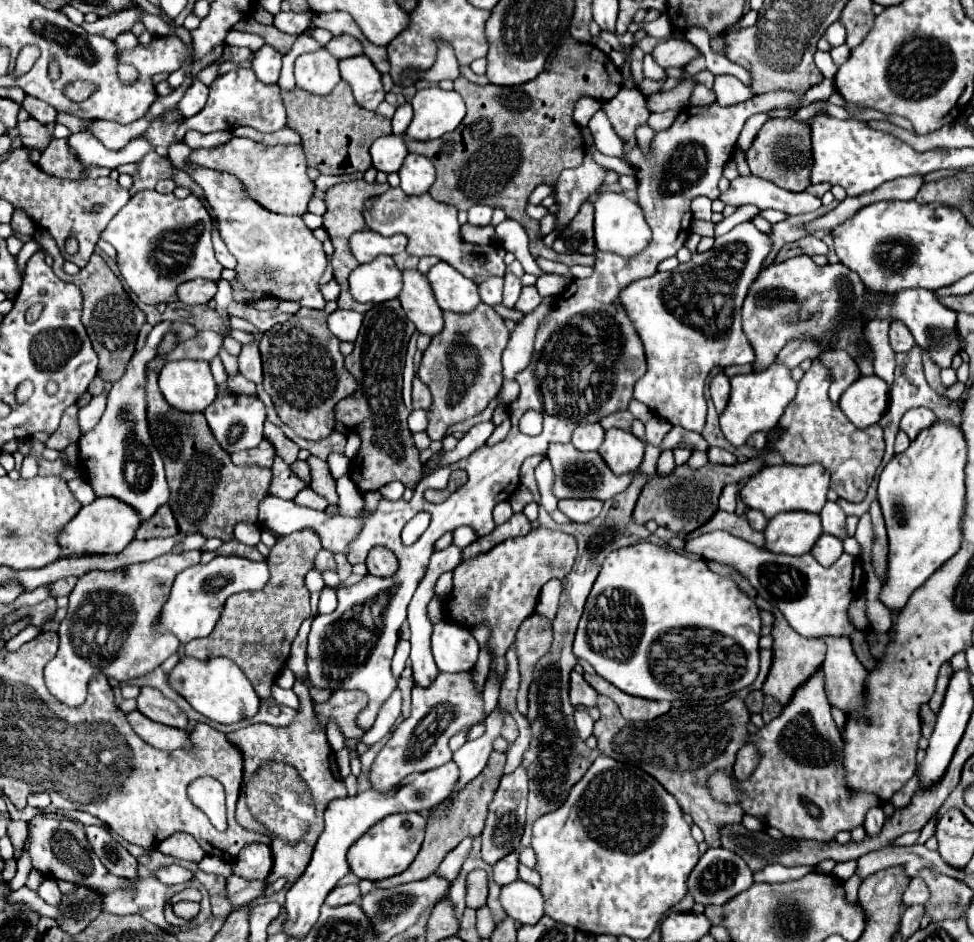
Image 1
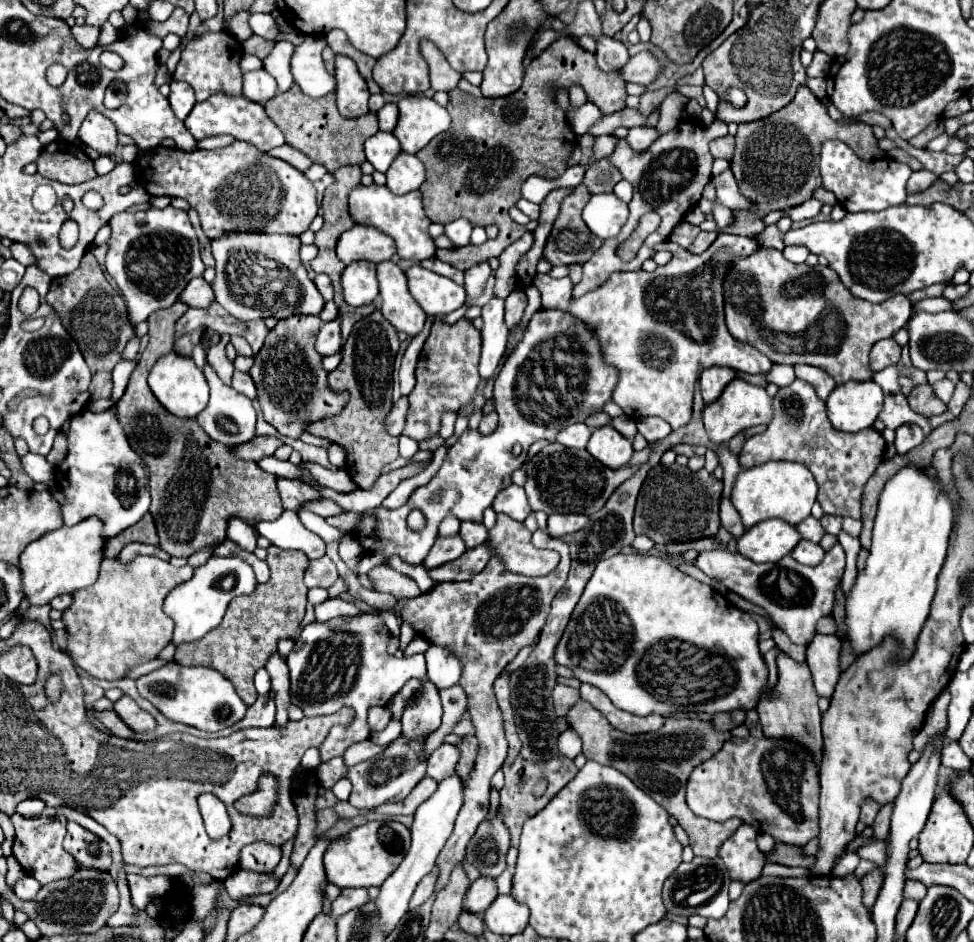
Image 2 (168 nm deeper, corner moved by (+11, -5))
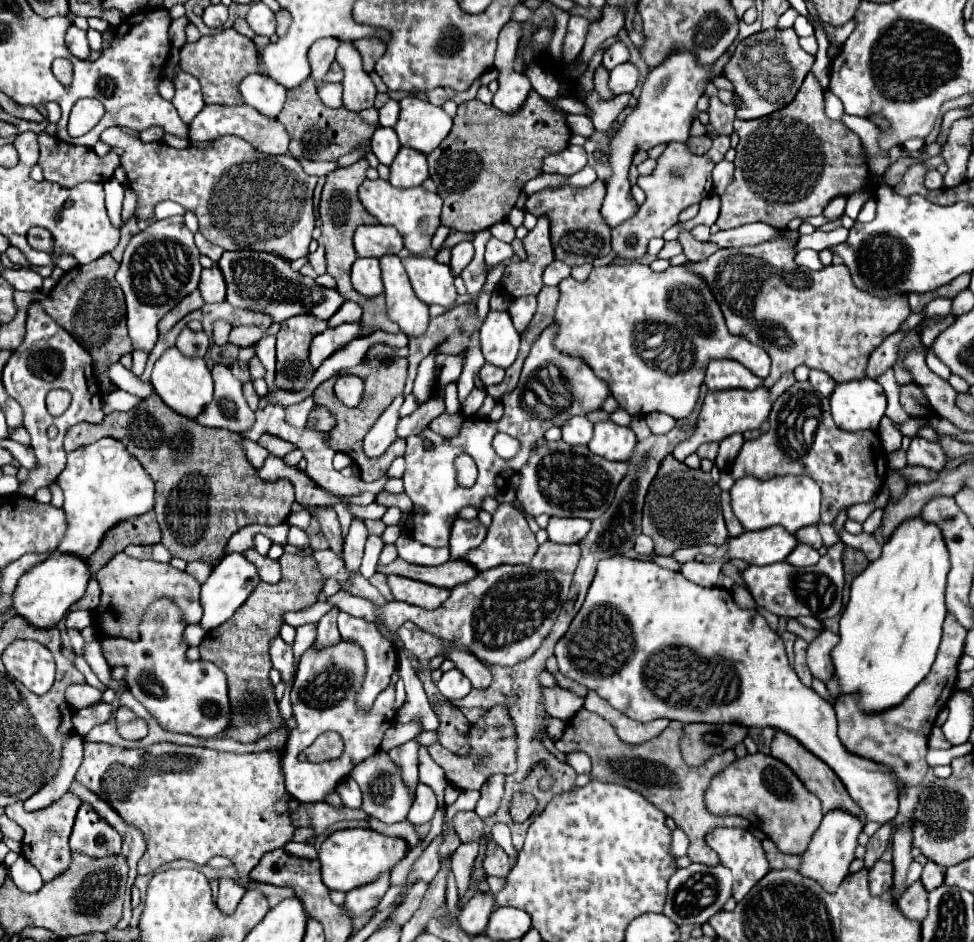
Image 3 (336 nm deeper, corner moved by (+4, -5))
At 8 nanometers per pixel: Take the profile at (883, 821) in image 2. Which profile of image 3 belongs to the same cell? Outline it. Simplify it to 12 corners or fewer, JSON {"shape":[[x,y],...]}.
{"shape":[[893,822],[883,824],[865,846],[869,870],[891,842]]}

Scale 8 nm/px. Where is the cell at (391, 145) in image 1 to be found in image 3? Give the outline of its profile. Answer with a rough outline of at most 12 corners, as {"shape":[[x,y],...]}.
{"shape":[[377,128],[371,152],[391,166],[401,144],[393,128]]}

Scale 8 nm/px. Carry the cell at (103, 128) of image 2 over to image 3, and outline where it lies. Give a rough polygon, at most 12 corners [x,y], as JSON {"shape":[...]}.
{"shape":[[121,128],[137,220],[163,200],[223,250],[309,254],[315,176],[223,136],[207,148]]}

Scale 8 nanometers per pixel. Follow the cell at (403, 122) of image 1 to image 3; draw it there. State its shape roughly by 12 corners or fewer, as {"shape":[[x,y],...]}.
{"shape":[[389,100],[379,108],[379,126],[393,128],[399,118],[399,102]]}

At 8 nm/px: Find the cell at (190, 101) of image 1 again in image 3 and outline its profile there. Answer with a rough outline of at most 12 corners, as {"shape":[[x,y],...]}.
{"shape":[[173,78],[173,106],[189,124],[205,106],[199,80]]}

